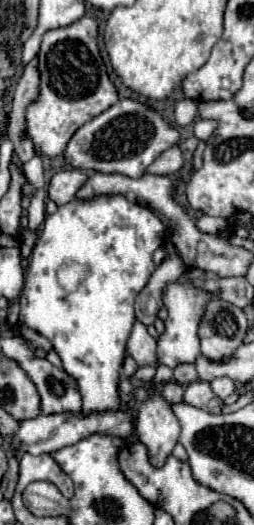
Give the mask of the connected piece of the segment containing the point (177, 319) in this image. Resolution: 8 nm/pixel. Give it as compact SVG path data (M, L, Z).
M169 284L163 296L163 302L169 310L169 316L165 320L165 332L157 340L157 360L155 368L159 366L169 366L175 368L177 364L183 362L195 362L195 358L201 354L199 352L199 342L197 342L197 326L201 320L201 310L205 310L205 302L209 302L209 294L205 294L201 288L195 284Z

